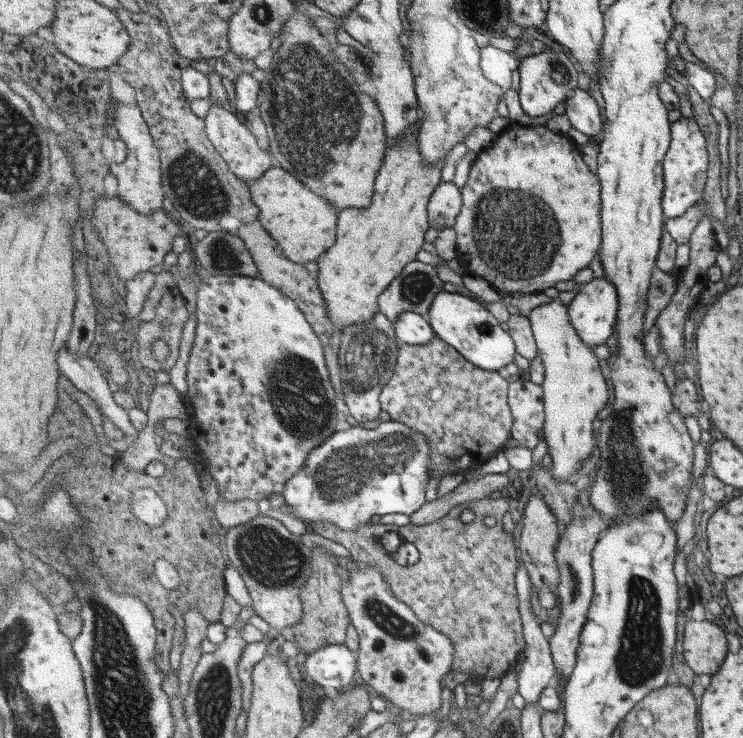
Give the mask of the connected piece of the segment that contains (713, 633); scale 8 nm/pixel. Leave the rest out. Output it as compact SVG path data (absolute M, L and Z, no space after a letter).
M689 620L683 635L683 654L688 666L697 674L715 674L727 650L725 636L717 624Z

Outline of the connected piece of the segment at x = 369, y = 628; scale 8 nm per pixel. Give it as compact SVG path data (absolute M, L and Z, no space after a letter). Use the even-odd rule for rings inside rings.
M362 565L355 571L349 571L347 578L348 581L343 581L342 593L349 609L349 616L352 618L352 625L360 636L360 649L357 651L358 672L365 684L374 694L382 696L393 709L411 713L413 718L441 710L443 704L441 680L449 674L456 662L454 640L448 634L421 620L412 606L395 594L392 586L377 568Z

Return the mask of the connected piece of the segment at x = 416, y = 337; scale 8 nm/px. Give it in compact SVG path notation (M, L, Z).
M416 312L401 314L395 327L399 340L411 345L429 344L437 335L429 319Z

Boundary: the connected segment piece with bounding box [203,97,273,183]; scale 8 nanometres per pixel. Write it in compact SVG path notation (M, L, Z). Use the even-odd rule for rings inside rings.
M208 97L206 99L210 105L208 111L203 118L205 120L205 132L207 138L211 140L211 144L216 146L217 152L227 161L227 166L241 179L250 183L264 176L271 169L271 155L267 154L261 146L259 140L255 138L255 134L251 129L241 123L239 116L218 106L211 104Z

